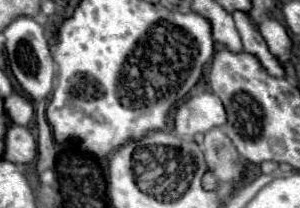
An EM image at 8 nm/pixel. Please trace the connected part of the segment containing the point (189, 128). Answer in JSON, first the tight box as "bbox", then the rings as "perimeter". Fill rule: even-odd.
{"bbox":[175,92,227,136],"perimeter":[[[203,92],[191,96],[177,108],[175,114],[175,132],[179,136],[193,136],[197,132],[207,132],[215,126],[223,126],[227,122],[227,112],[219,96],[211,92]]]}

